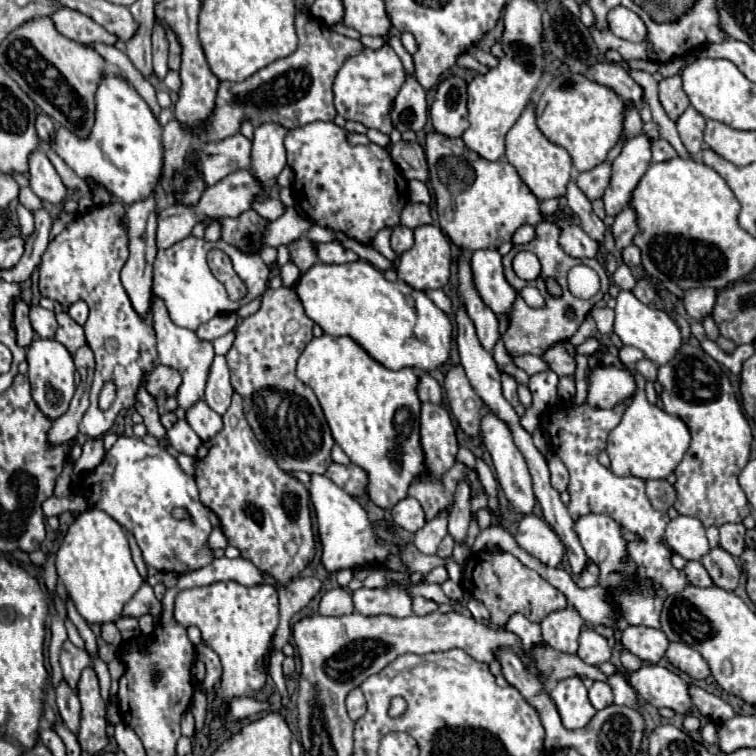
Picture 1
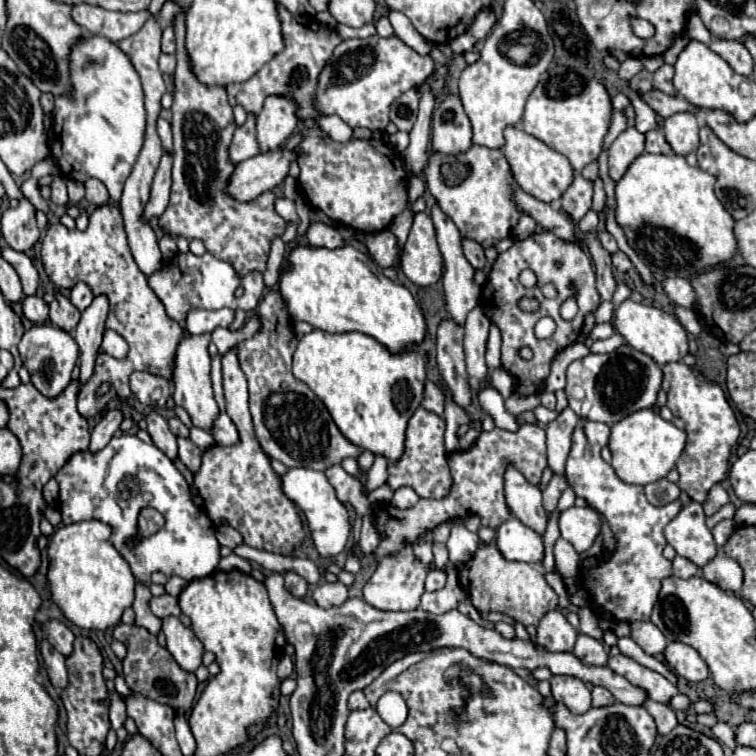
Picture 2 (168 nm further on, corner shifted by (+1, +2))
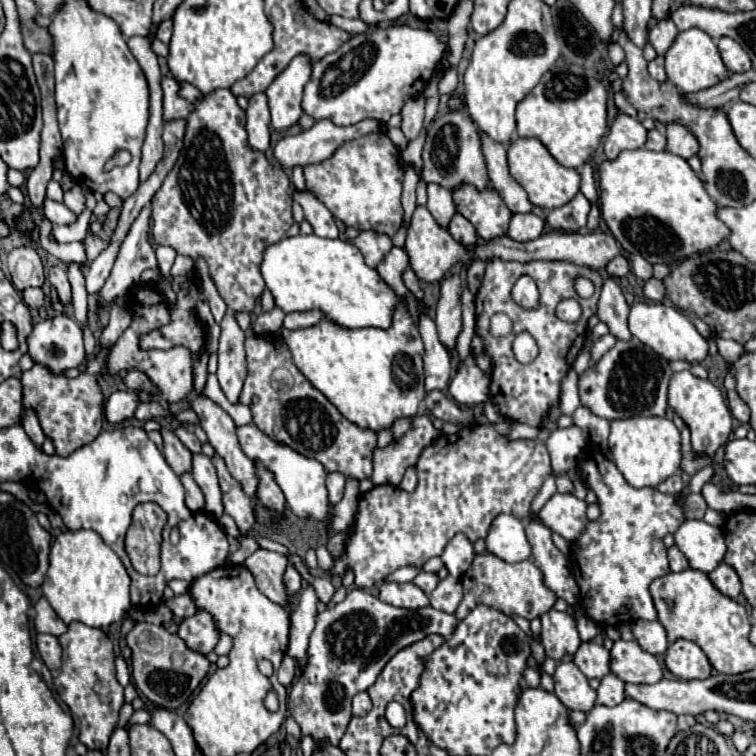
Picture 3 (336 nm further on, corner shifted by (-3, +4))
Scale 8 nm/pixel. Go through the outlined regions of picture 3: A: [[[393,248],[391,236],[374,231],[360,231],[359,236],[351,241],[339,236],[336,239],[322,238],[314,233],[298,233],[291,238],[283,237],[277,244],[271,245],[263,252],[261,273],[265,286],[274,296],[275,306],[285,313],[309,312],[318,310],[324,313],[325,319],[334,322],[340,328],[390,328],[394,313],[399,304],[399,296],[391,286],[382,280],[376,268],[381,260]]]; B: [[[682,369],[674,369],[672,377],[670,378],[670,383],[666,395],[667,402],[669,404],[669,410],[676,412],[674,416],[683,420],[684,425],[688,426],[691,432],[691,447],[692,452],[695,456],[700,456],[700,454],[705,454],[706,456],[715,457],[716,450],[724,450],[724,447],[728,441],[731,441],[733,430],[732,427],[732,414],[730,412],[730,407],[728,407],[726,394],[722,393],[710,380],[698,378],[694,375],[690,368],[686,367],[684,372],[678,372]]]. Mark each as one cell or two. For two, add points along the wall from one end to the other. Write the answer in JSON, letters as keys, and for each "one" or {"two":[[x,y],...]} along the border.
{"A":{"two":[[353,241],[365,262],[375,268]]},"B":"one"}

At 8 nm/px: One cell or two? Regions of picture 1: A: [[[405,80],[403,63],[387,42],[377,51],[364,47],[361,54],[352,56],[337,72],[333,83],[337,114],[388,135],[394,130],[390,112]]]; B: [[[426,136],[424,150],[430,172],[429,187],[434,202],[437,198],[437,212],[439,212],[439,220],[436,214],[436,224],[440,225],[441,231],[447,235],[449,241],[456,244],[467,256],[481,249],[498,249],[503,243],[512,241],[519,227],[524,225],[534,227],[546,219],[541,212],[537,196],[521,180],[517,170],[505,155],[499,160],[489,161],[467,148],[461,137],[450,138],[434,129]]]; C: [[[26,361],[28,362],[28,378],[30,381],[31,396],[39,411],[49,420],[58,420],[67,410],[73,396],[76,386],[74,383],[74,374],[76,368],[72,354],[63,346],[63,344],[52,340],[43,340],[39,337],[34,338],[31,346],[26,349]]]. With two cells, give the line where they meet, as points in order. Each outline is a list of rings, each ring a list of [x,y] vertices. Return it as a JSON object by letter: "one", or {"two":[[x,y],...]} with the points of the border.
{"A":"one","B":"one","C":"one"}

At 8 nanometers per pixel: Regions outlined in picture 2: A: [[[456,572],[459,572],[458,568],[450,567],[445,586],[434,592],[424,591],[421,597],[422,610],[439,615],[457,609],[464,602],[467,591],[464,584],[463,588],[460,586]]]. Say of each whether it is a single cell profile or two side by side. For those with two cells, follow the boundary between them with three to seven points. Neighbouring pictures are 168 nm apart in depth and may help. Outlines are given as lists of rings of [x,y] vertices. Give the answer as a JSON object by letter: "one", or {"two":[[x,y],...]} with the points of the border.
{"A":"one"}

